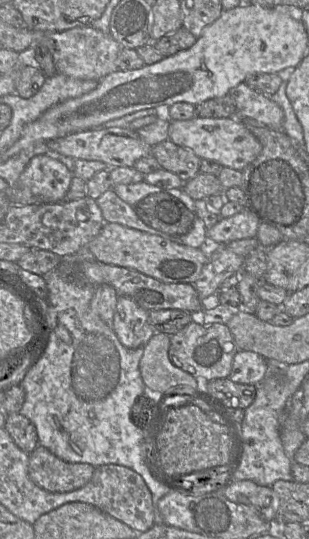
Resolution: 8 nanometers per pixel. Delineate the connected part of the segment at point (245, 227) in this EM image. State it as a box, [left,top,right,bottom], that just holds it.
[207,207,260,245]

